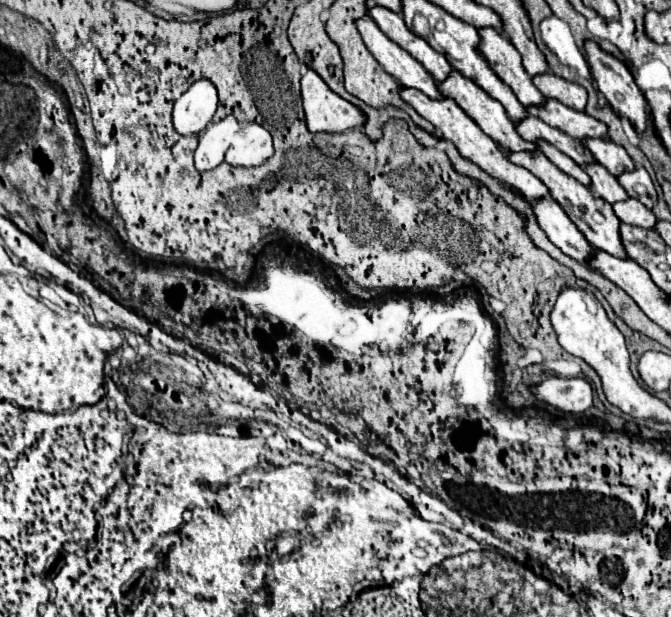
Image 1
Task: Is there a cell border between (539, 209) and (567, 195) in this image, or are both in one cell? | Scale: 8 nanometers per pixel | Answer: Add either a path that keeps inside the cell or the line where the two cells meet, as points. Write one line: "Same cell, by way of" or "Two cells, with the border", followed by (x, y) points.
Two cells, with the border (550, 198), (554, 198), (560, 204), (564, 212), (567, 212), (568, 218), (576, 225), (576, 228), (579, 228), (581, 233)

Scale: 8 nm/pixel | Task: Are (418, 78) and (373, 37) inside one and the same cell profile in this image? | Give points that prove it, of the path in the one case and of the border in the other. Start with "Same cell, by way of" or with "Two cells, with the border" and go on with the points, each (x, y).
Same cell, by way of (397, 55)

